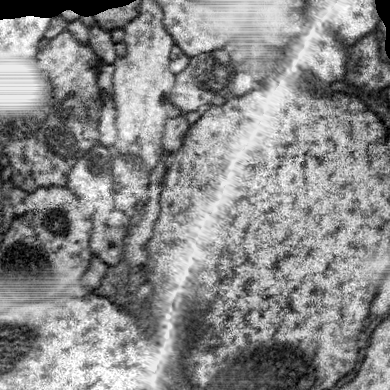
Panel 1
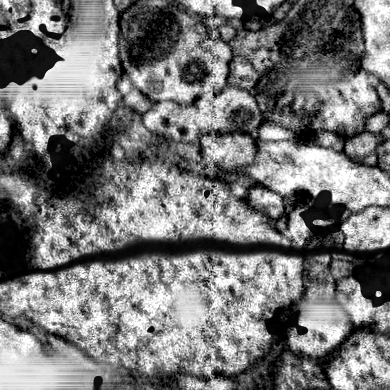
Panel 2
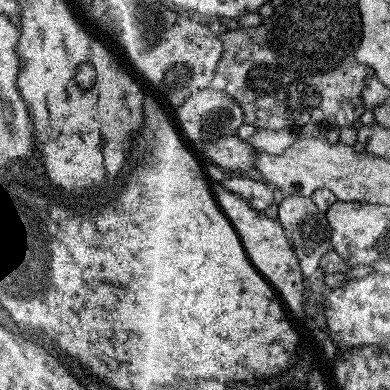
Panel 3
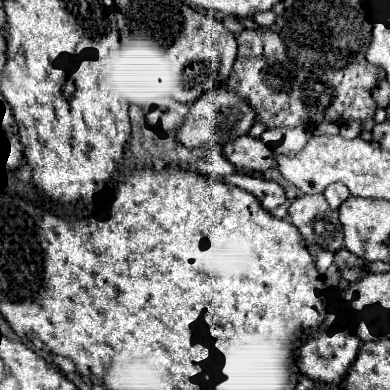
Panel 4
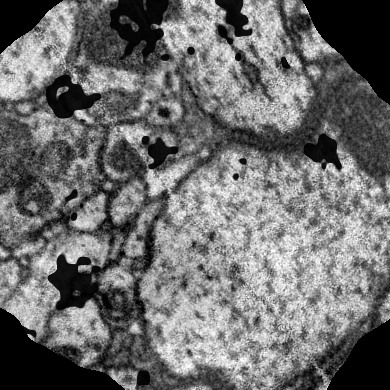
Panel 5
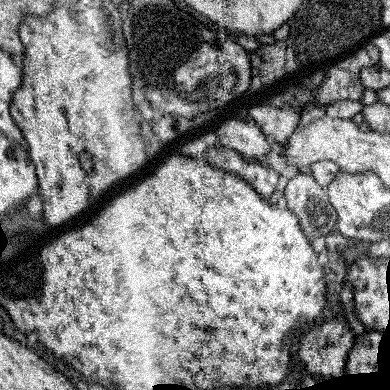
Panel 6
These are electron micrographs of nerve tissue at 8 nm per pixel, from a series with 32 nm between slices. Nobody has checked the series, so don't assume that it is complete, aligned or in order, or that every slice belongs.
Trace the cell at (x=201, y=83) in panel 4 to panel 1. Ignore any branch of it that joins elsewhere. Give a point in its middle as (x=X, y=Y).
(x=48, y=248)

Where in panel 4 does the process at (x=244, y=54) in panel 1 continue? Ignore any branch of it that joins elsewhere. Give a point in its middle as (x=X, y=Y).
(x=344, y=259)

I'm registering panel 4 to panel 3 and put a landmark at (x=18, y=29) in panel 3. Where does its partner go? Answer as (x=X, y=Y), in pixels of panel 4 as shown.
(x=2, y=34)

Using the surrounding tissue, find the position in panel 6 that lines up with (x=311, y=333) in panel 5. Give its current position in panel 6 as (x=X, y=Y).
(x=184, y=358)

